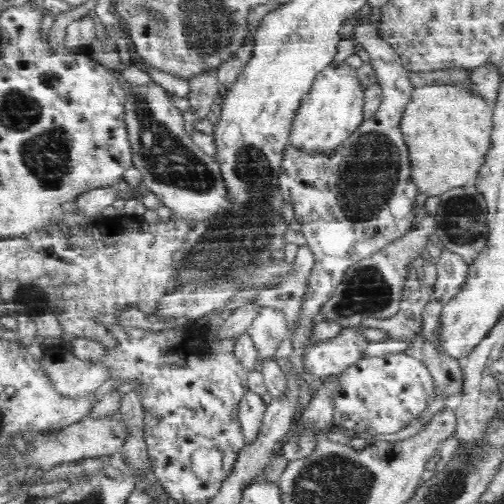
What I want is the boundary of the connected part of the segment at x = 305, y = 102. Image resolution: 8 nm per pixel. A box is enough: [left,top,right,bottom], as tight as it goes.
[289,62,365,151]

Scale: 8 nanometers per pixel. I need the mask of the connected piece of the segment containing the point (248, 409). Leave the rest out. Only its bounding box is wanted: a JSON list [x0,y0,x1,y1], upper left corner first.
[239,386,266,443]

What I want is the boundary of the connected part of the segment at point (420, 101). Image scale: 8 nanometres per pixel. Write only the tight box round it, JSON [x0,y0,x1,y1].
[402,81,493,196]

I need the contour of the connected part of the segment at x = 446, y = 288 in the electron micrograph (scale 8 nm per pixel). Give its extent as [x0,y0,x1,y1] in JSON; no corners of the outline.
[432,251,468,307]

